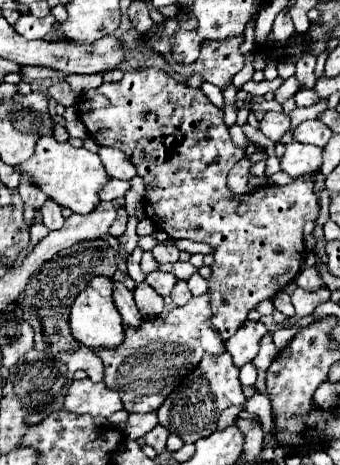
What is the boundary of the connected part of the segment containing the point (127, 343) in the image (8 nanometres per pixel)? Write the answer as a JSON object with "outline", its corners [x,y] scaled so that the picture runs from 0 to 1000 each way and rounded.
{"outline":[[[618,628],[565,641],[547,658],[512,662],[447,688],[424,688],[406,710],[371,705],[371,727],[347,753],[282,753],[312,778],[306,822],[359,847],[376,886],[447,886],[488,856],[488,813],[553,804],[600,761],[653,761],[659,735],[618,697]]]}

